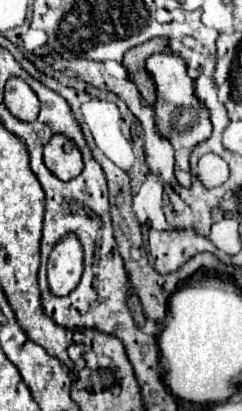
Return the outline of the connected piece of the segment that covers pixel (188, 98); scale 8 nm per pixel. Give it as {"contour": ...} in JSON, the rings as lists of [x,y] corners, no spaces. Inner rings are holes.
{"contour":[[[160,52],[154,54],[146,60],[146,68],[152,74],[156,82],[156,116],[158,116],[158,132],[168,138],[176,150],[176,178],[184,188],[190,188],[192,184],[192,174],[190,174],[190,152],[194,146],[210,138],[212,126],[210,126],[210,114],[206,106],[196,98],[194,94],[194,80],[186,72],[186,62],[180,56],[174,56],[170,52]]]}

